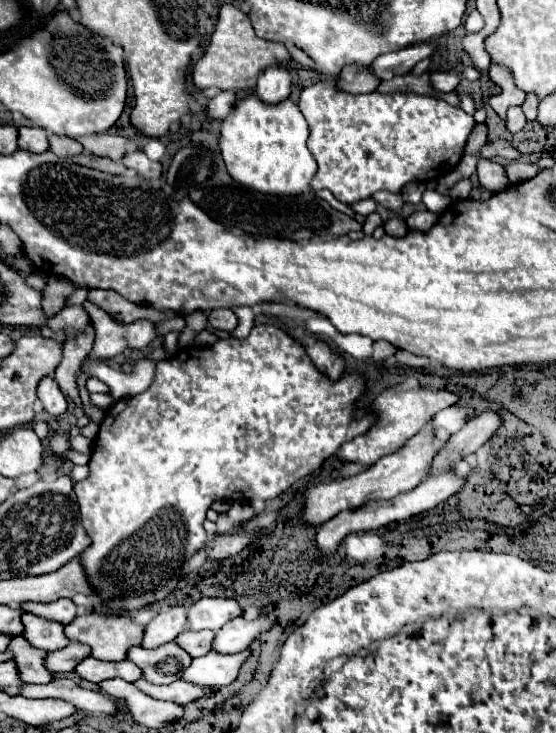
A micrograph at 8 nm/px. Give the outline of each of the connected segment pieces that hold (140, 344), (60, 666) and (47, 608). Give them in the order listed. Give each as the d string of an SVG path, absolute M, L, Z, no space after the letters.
M85 302L85 310L91 316L91 322L97 330L95 346L89 352L91 358L113 358L125 348L147 348L149 342L157 336L155 326L149 320L135 320L133 324L113 322L109 314L101 312L91 302Z
M71 642L63 650L49 652L45 658L45 664L51 672L75 672L75 666L79 664L79 660L85 660L89 656L91 656L91 648L79 642Z
M59 598L59 600L47 602L47 604L27 602L27 604L21 604L21 608L25 612L37 614L37 616L47 618L47 620L59 620L61 624L69 624L77 616L77 606L69 598Z

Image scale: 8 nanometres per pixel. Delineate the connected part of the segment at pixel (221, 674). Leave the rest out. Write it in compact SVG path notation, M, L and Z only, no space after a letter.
M211 650L205 656L193 658L191 666L183 672L183 678L193 684L227 686L237 678L241 664L249 658L249 654L249 650L243 650L239 654L219 654Z

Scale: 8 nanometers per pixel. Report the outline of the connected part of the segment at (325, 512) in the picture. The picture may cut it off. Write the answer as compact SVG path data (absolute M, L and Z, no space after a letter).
M427 428L427 430L419 432L415 438L411 438L401 450L397 450L395 454L383 456L365 472L351 476L351 478L323 482L323 484L309 488L309 492L305 496L305 508L303 508L301 518L305 522L309 522L311 526L319 526L319 524L331 520L333 516L337 516L341 510L359 508L369 500L391 500L403 492L409 492L429 476L431 462L437 456L437 452L439 452L439 448L435 442L435 432L433 432L433 428Z

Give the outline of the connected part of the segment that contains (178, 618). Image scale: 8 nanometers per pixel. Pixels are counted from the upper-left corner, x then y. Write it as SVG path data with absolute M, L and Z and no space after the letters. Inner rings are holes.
M185 606L167 608L167 610L159 612L159 616L153 618L145 626L143 648L159 648L159 646L175 640L175 636L179 636L179 632L183 632L185 628L187 628Z

